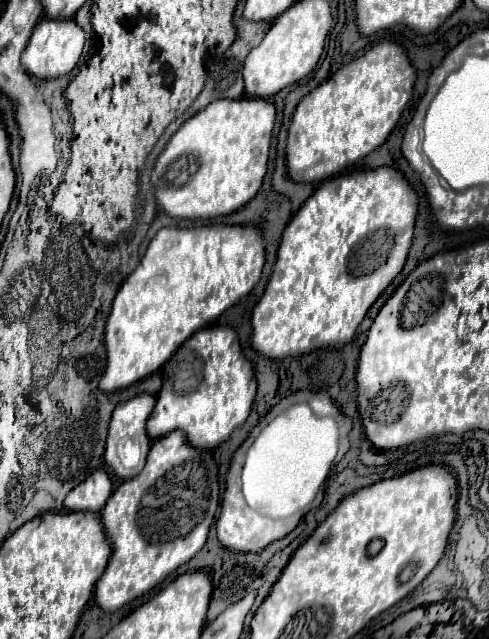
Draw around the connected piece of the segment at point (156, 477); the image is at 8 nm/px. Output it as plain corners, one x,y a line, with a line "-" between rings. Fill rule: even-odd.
175,430
153,442
147,464
143,472
135,478
125,480
111,496
103,508
103,526
113,544
113,554
103,576
95,584
95,600
105,612
115,612
127,602
147,594
163,578
175,572
181,564
191,560
207,542
209,528
213,524
219,504
219,484
217,484
217,466
211,452
197,450
185,442
185,436

